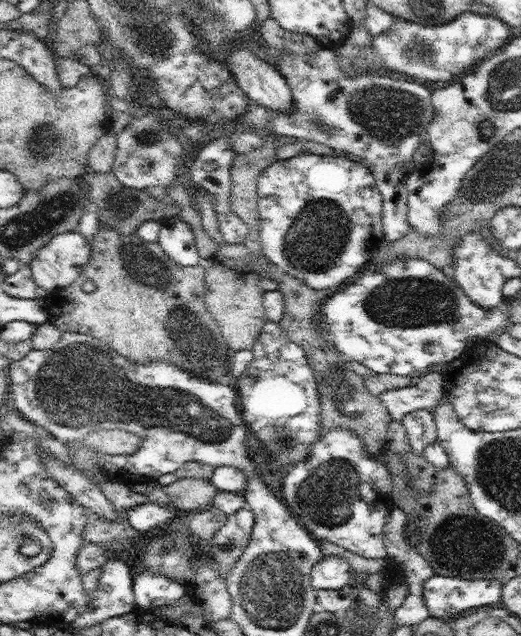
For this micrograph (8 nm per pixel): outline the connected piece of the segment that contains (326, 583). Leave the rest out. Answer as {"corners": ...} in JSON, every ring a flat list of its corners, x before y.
{"corners":[[344,556,323,557,314,565,311,583,315,589,338,589,352,584,354,571]]}

